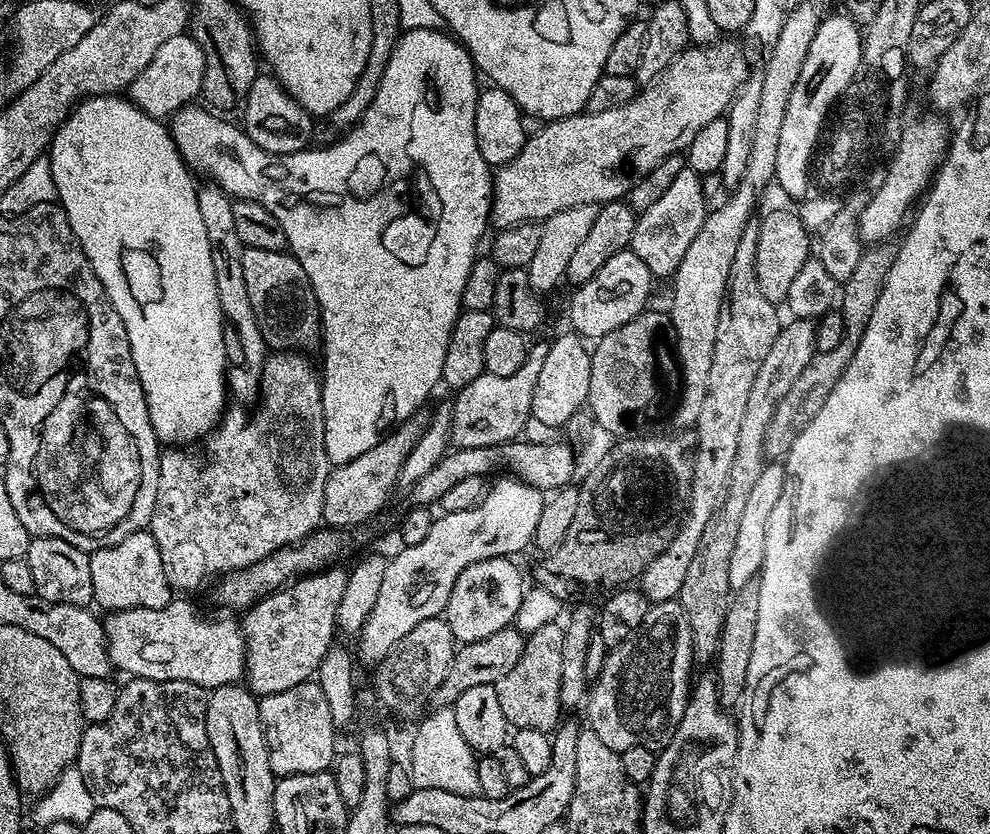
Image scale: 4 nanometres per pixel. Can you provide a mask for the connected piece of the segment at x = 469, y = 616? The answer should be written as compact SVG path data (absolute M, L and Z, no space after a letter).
M506 556L486 558L482 562L474 562L474 566L466 566L466 570L458 574L458 582L454 582L454 590L450 590L446 619L460 644L490 638L490 634L498 634L498 630L509 627L515 621L526 584L512 563Z

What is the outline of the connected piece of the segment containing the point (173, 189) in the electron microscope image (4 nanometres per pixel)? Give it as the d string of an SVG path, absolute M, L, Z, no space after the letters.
M123 95L90 96L81 100L56 129L47 158L50 162L50 170L54 174L56 200L64 209L66 218L70 218L70 230L74 230L74 238L78 238L94 274L98 274L98 282L102 282L114 310L118 310L118 318L122 318L122 326L126 326L126 338L130 338L130 354L134 358L134 366L138 370L138 378L146 394L150 422L156 431L157 440L164 446L188 446L192 436L207 437L208 433L219 424L220 417L226 411L224 396L226 397L226 369L229 367L229 362L224 349L224 315L218 302L218 286L214 282L210 238L206 238L202 210L198 210L196 197L198 184L192 181L193 173L180 157L180 151L176 149L176 143L172 140L171 131L161 121L146 114L137 104L132 103L131 99Z

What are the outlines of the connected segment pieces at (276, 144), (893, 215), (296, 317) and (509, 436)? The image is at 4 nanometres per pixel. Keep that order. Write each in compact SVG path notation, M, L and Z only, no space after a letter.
M257 74L254 82L248 91L248 97L242 105L242 113L244 112L244 121L242 127L244 133L255 142L258 146L262 146L262 150L273 152L274 154L294 154L302 149L309 147L314 140L314 117L298 103L287 90L281 85L279 80L271 74Z
M932 115L936 116L920 116L917 120L912 120L909 124L907 121L903 125L896 150L888 162L888 173L884 176L882 186L872 195L860 215L860 239L865 245L891 241L892 235L900 227L905 227L914 205L927 193L936 173L940 171L940 166L948 154L950 128L948 132L947 122L940 117L943 115Z
M245 248L242 271L250 294L250 306L254 306L262 338L269 349L304 352L321 343L320 307L314 298L310 278L306 278L306 270L302 270L302 262L298 262L291 251Z
M533 343L528 349L526 362L522 362L522 367L516 373L498 378L498 374L485 372L484 375L474 378L470 386L459 389L455 393L456 400L451 401L451 443L456 448L473 448L506 444L517 439L532 415L534 386L538 386L538 374L542 370L542 362L546 362L547 353L547 343Z

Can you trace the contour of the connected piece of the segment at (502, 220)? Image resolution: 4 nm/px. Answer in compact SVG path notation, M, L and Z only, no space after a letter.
M721 38L714 44L705 44L703 46L689 46L680 52L674 62L670 62L670 66L666 66L666 70L662 70L662 74L652 83L643 85L637 91L635 98L630 102L626 102L626 106L618 106L614 110L602 110L601 112L588 112L578 116L564 116L561 120L550 120L545 123L542 130L531 133L528 140L522 146L522 150L518 154L518 158L514 158L510 162L499 165L495 169L492 177L492 215L491 223L497 229L513 228L516 224L531 224L533 222L543 222L546 218L550 218L554 214L558 214L562 210L570 210L570 206L582 206L583 204L609 204L612 200L619 200L627 197L628 191L638 183L646 174L650 174L650 170L654 170L654 166L658 166L658 162L662 162L671 156L679 156L690 146L690 142L694 142L698 130L702 130L702 126L721 119L727 113L728 108L732 104L733 98L736 97L736 91L744 84L744 80L750 74L748 68L748 60L744 57L744 52L735 44L735 39Z

